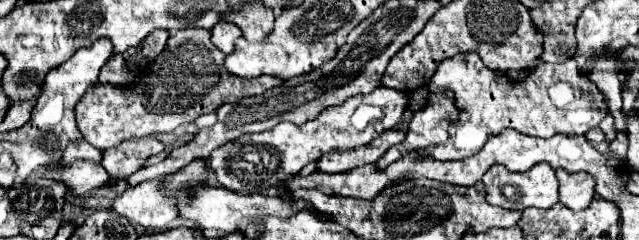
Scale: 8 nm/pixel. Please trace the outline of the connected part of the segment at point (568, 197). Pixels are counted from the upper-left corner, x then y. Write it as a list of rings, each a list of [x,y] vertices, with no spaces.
[[[557,170],[559,180],[559,202],[571,210],[585,210],[595,196],[595,180],[585,172],[569,174],[567,170]]]

